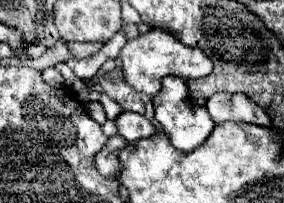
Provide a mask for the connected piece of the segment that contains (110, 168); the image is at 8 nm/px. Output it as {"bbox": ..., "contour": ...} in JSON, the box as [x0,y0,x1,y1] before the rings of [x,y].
{"bbox":[94,134,128,178],"contour":[[[118,134],[108,138],[108,142],[106,142],[104,148],[96,154],[96,160],[94,160],[96,170],[98,170],[102,176],[114,178],[114,176],[120,172],[122,164],[120,164],[120,160],[118,160],[118,154],[120,154],[120,150],[122,150],[126,144],[128,144],[128,142],[126,142],[122,136],[118,136]]]}

